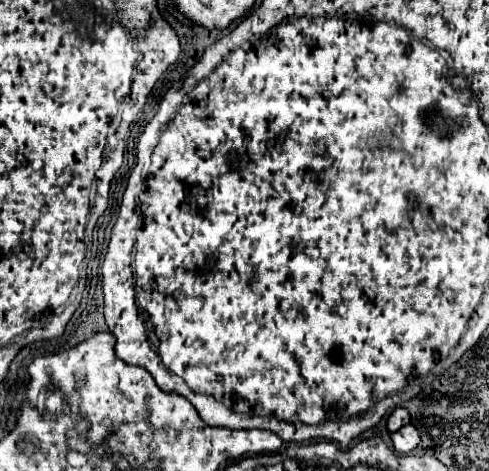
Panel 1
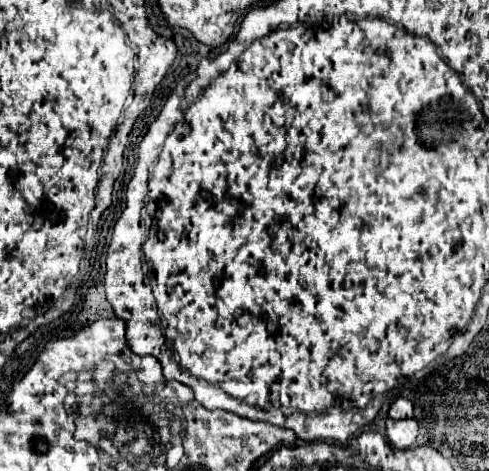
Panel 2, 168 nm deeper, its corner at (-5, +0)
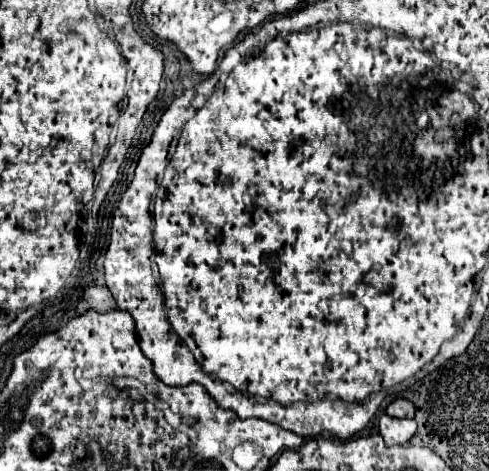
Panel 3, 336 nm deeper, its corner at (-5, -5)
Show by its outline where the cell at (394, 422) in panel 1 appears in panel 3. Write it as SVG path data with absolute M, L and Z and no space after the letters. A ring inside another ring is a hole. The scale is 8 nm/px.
M394 400L392 404L388 404L386 414L392 418L414 418L414 404L408 400Z

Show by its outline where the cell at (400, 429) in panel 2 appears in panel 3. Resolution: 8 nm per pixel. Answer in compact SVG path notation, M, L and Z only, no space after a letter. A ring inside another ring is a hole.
M388 414L380 416L380 434L386 442L386 446L394 444L406 444L416 432L416 420L400 420L400 418L390 418Z

